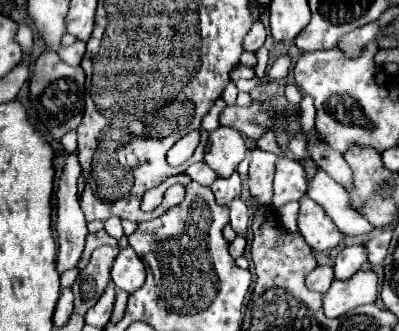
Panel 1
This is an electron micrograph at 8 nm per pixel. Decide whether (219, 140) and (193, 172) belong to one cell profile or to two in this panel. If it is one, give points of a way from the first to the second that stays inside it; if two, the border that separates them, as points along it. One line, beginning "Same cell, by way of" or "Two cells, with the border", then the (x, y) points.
Two cells, with the border (203, 162), (206, 162), (216, 172), (216, 175), (218, 175), (218, 177)

